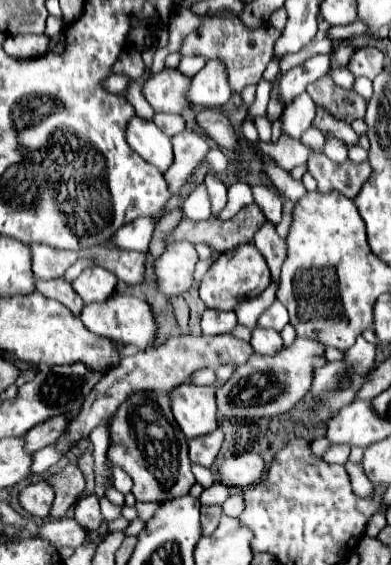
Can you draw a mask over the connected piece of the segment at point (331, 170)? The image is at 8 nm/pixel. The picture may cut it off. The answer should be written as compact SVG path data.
M310 155L310 173L318 181L320 191L340 191L344 197L356 199L364 181L372 175L372 167L368 161L358 169L352 161L336 165L326 155Z

